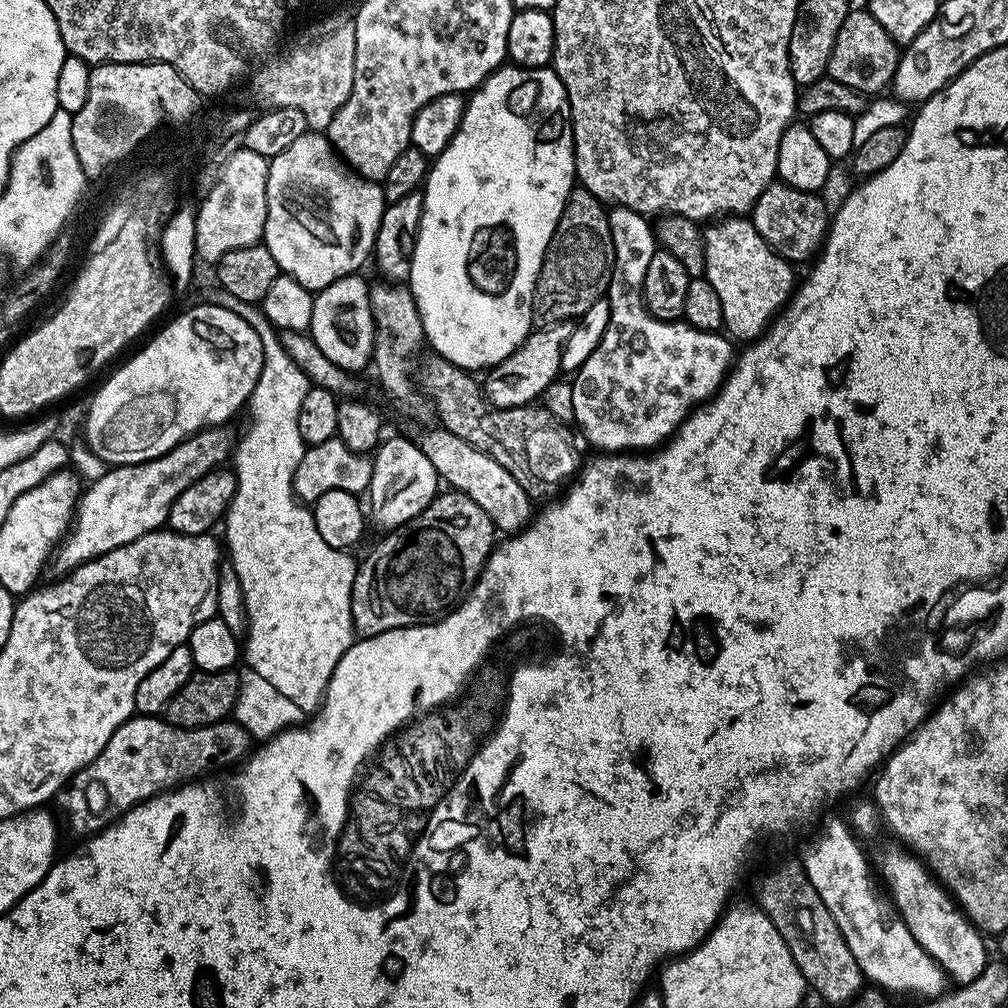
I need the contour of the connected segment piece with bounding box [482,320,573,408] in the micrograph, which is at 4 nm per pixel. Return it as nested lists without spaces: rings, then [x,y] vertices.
[[[563,320],[557,324],[537,327],[529,332],[521,348],[514,350],[510,358],[498,362],[490,369],[489,376],[492,377],[489,378],[488,385],[485,383],[482,388],[488,403],[494,408],[535,405],[539,401],[536,399],[555,382],[556,375],[561,375],[562,350],[566,338],[570,338],[572,325],[573,321]]]

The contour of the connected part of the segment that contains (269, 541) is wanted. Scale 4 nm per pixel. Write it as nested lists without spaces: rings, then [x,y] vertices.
[[[272,328],[266,330],[260,332],[260,341],[266,347],[264,365],[260,371],[260,383],[252,391],[252,396],[248,399],[246,405],[246,413],[248,412],[249,420],[248,429],[245,430],[244,437],[238,440],[234,448],[234,460],[236,456],[236,465],[234,465],[236,493],[232,499],[232,504],[227,510],[226,519],[222,524],[225,536],[223,536],[223,539],[226,541],[227,555],[228,552],[232,555],[230,557],[232,569],[238,574],[238,582],[242,582],[242,598],[244,599],[244,609],[248,615],[246,635],[242,640],[242,656],[246,661],[247,667],[254,669],[258,674],[262,674],[279,693],[286,694],[295,705],[300,706],[305,714],[312,714],[319,709],[324,699],[324,692],[328,689],[328,683],[334,674],[334,666],[338,666],[342,654],[346,654],[348,647],[354,643],[350,602],[352,601],[352,583],[356,577],[358,564],[355,559],[352,561],[348,557],[351,555],[347,551],[332,548],[322,539],[322,534],[318,534],[318,526],[314,526],[311,507],[296,499],[296,492],[292,488],[294,470],[298,470],[298,462],[302,462],[302,454],[306,447],[302,434],[298,434],[298,410],[302,410],[302,398],[306,398],[310,381],[306,373],[294,362],[294,358],[290,358],[290,354],[286,354],[277,331]]]

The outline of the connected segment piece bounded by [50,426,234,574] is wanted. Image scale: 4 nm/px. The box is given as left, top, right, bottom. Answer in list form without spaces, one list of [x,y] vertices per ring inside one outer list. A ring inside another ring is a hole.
[[[224,426],[203,428],[186,440],[181,440],[174,450],[141,464],[118,464],[109,467],[102,478],[91,481],[83,489],[76,505],[76,514],[70,531],[61,539],[50,561],[56,574],[73,572],[88,560],[98,558],[118,546],[142,538],[142,534],[163,529],[168,522],[168,507],[198,478],[213,468],[223,465],[234,448],[234,440],[228,437]]]

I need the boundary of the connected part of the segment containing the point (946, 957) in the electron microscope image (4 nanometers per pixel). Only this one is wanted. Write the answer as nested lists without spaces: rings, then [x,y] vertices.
[[[898,844],[894,846],[881,854],[880,872],[892,891],[899,917],[914,935],[915,941],[940,964],[947,977],[952,979],[953,976],[960,986],[974,982],[990,961],[985,937],[963,913],[952,894],[936,880],[928,866],[909,849]]]

